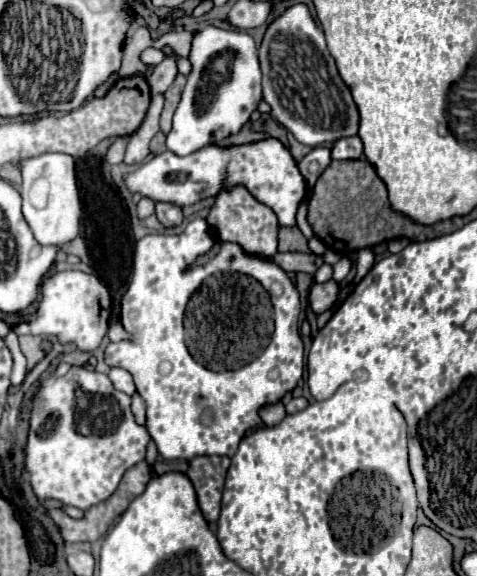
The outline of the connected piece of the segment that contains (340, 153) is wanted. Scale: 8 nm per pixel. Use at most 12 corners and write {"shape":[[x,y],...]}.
{"shape":[[342,137],[332,145],[332,159],[362,157],[362,141]]}

